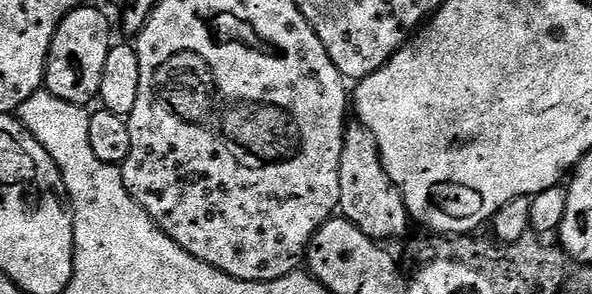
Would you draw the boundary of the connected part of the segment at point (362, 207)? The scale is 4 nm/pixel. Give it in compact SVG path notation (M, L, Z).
M352 124L344 132L342 148L342 196L339 213L377 240L400 238L410 227L408 209L400 189L386 176L374 136L362 125Z

